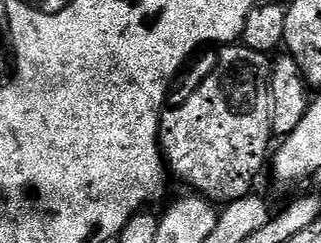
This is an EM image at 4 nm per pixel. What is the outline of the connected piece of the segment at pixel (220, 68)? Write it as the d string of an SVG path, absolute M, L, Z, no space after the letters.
M231 43L221 46L218 62L214 65L214 70L203 79L198 85L198 90L187 99L183 105L167 107L162 110L162 124L160 126L160 148L164 154L165 164L183 181L186 185L191 185L195 194L201 195L211 202L229 203L231 201L241 201L243 197L251 192L250 189L254 185L254 180L258 177L258 172L262 169L262 164L267 164L268 154L271 152L270 137L272 138L272 130L274 128L274 92L272 91L272 83L270 82L270 74L272 72L272 61L267 54L258 53L255 50L246 48L242 43Z

